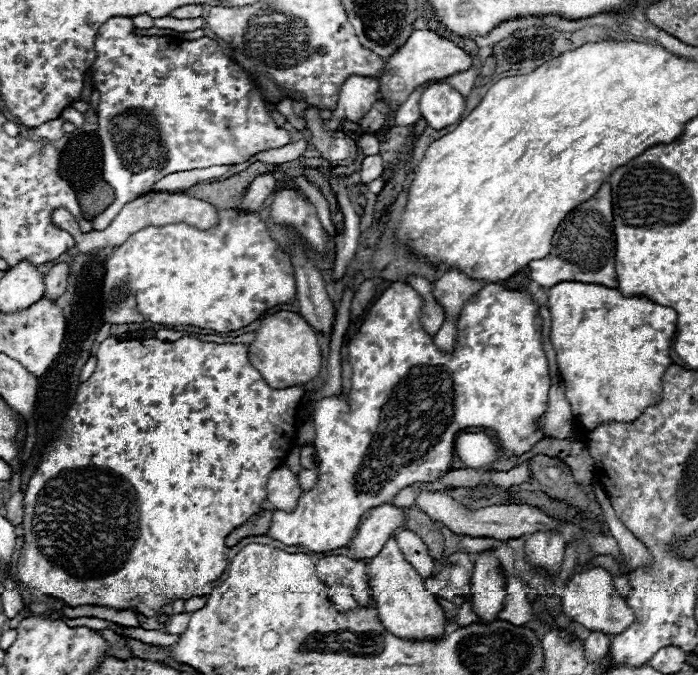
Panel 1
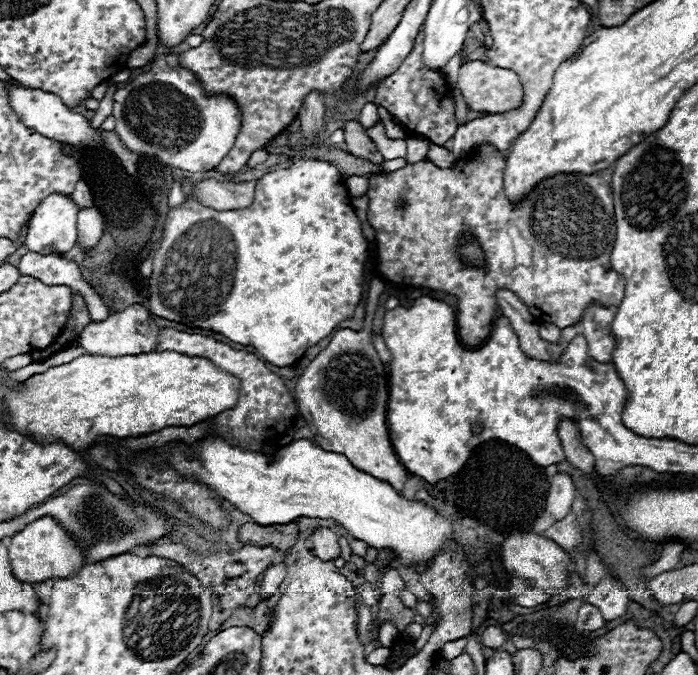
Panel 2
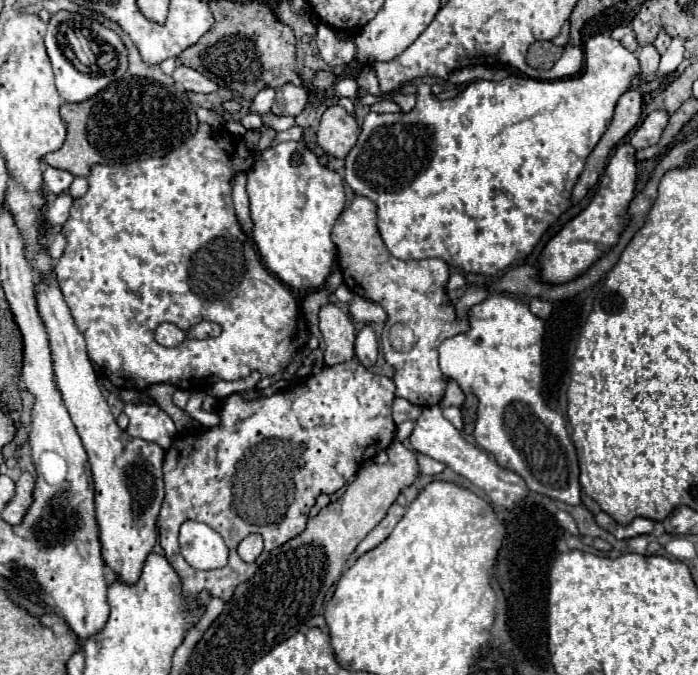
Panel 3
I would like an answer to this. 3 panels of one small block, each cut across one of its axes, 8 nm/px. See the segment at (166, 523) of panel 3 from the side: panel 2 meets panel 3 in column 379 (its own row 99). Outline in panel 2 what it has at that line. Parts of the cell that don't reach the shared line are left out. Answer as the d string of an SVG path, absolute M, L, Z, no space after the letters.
M420 30L414 42L414 50L408 54L408 58L404 58L400 68L378 86L374 104L386 108L394 118L406 124L406 128L414 132L416 136L422 136L442 146L446 140L450 140L456 134L456 128L458 128L456 118L454 118L454 100L452 100L454 94L450 90L452 86L448 84L448 80L444 78L440 70L424 68L422 40L424 40L424 34Z

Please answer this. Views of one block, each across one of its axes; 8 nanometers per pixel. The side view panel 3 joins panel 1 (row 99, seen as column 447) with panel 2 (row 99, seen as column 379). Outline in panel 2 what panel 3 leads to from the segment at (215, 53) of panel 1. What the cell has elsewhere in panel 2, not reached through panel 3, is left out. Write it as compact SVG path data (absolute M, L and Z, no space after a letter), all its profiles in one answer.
M162 54L152 68L114 92L116 132L128 150L150 154L186 172L208 172L230 152L240 132L238 106L226 96L208 98L190 70L178 66L178 54Z

